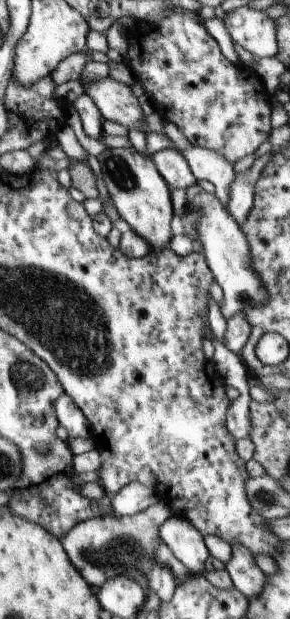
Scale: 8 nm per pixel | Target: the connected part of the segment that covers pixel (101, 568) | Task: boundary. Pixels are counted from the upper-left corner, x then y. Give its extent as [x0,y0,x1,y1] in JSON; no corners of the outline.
[61,498,175,586]

